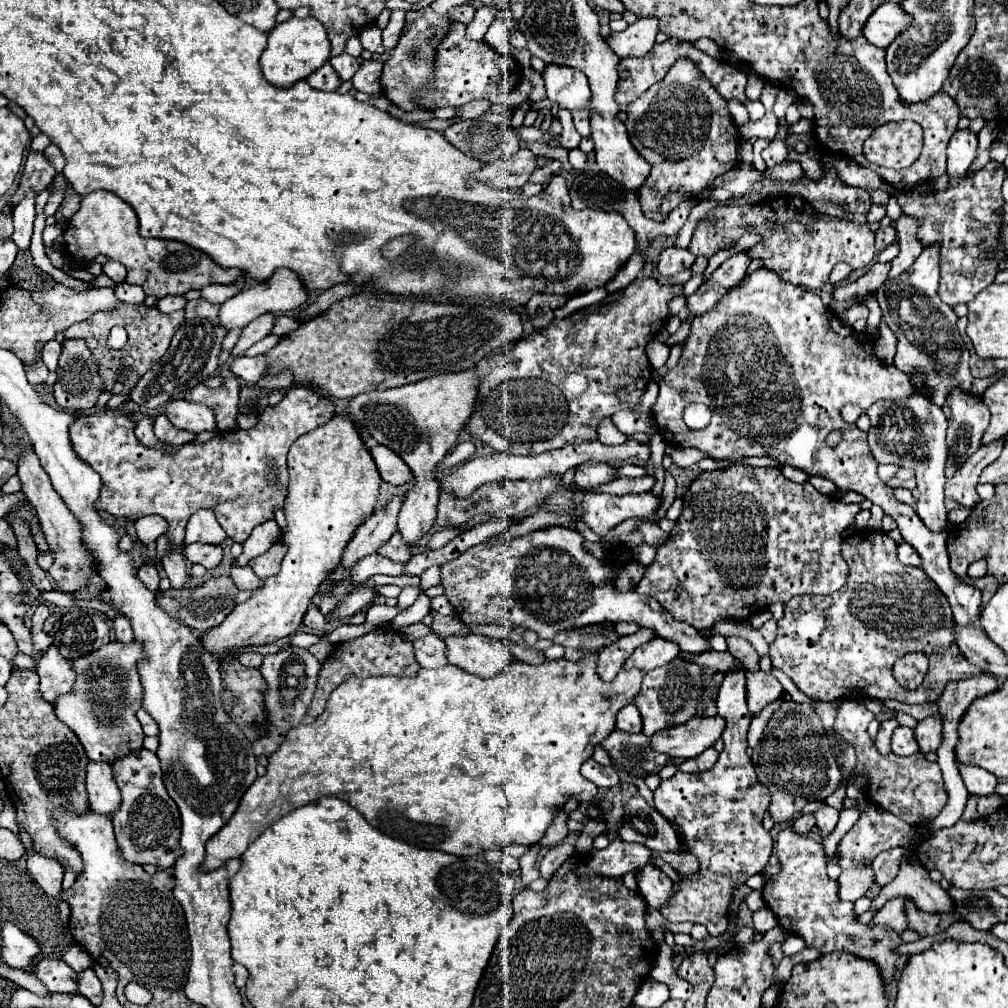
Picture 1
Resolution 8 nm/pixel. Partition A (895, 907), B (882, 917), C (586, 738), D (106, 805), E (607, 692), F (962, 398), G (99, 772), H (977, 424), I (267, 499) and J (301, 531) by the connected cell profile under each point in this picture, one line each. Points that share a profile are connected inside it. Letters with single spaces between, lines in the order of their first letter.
A B
C E
D G
F H
I
J

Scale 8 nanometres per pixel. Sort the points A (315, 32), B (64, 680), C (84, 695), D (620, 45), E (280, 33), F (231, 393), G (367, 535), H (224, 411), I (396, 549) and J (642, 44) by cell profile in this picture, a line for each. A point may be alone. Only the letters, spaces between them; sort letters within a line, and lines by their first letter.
A E
B
C
D J
F H
G
I

